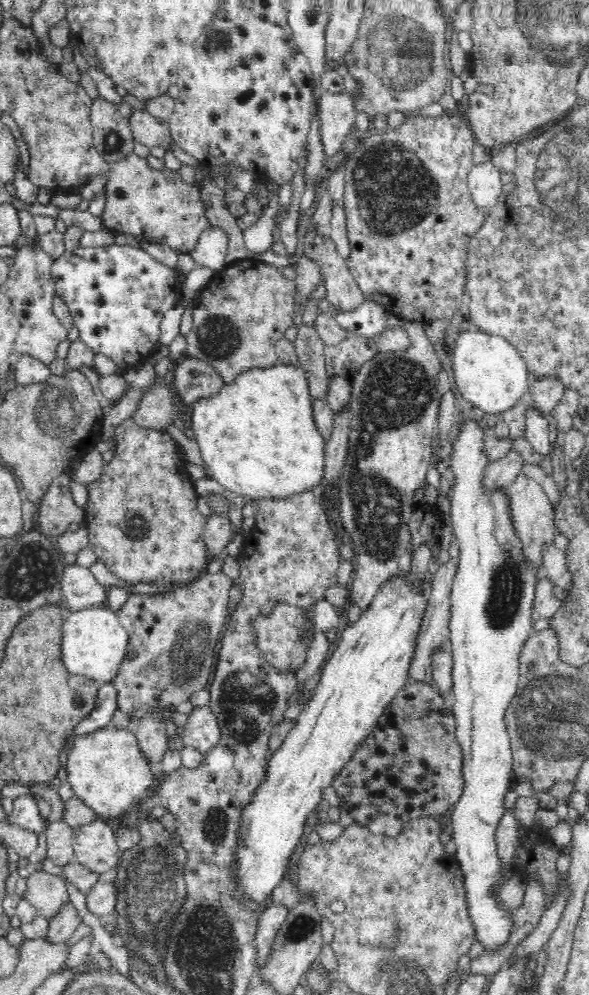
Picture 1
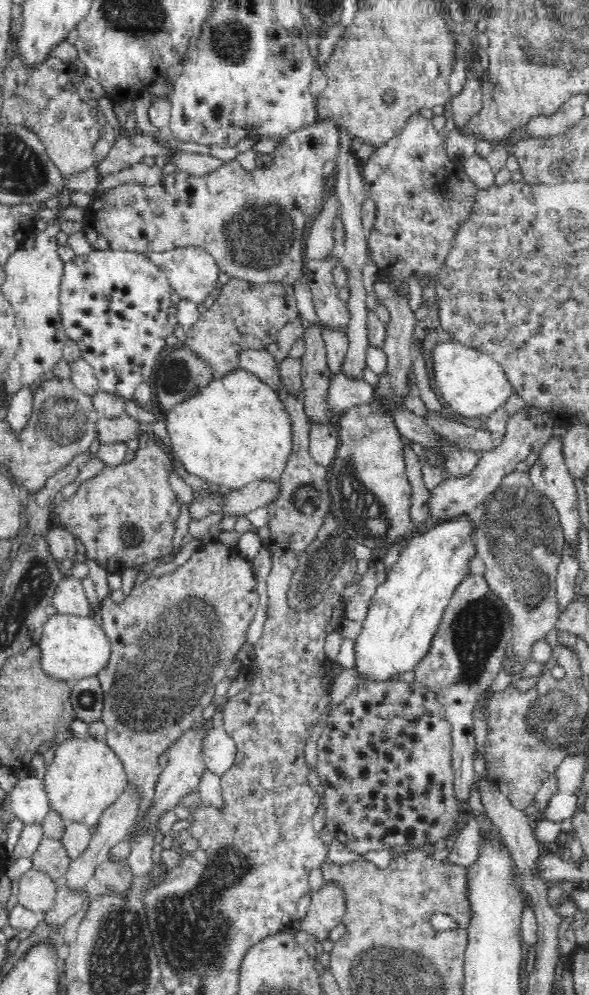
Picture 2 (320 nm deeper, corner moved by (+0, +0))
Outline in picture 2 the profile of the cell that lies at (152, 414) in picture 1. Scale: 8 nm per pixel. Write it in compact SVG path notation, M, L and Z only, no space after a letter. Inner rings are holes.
M126 413L112 419L100 417L96 436L98 436L98 441L102 446L109 446L118 442L126 443L128 440L136 438L138 428L140 428L140 422Z

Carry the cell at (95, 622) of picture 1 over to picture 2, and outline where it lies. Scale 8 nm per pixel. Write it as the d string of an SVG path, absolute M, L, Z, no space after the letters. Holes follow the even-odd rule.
M54 614L45 623L43 634L36 644L42 650L42 669L58 682L75 683L82 678L97 677L107 668L113 654L110 640L93 614Z

